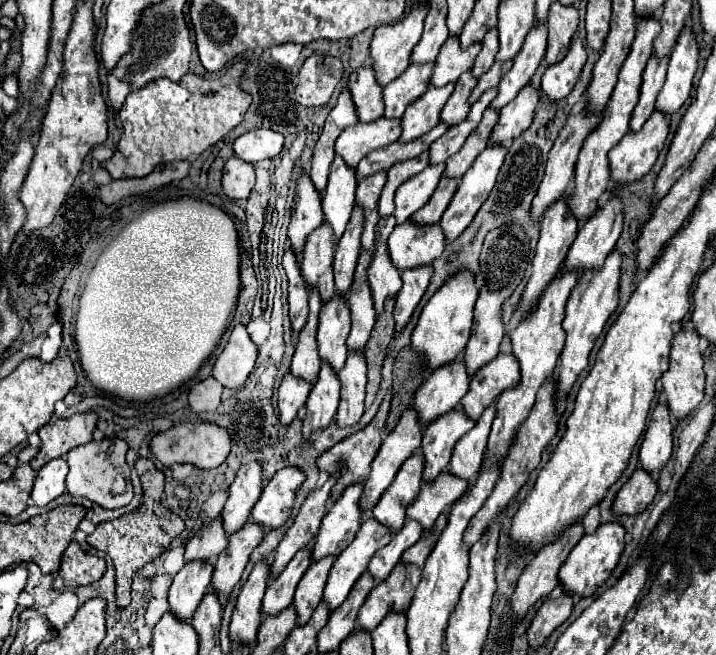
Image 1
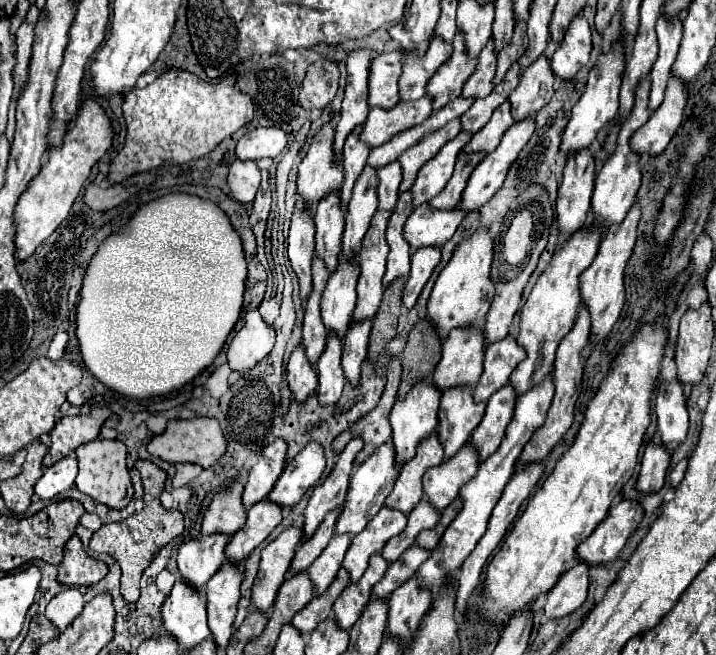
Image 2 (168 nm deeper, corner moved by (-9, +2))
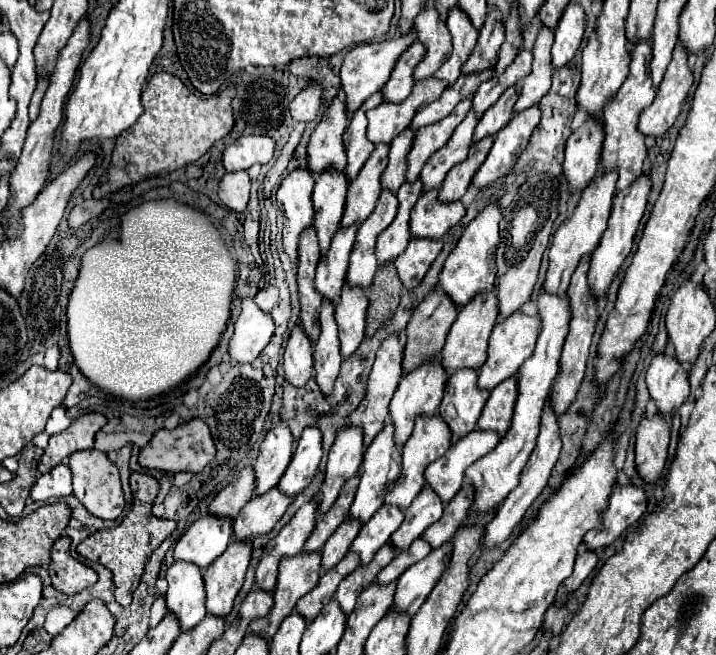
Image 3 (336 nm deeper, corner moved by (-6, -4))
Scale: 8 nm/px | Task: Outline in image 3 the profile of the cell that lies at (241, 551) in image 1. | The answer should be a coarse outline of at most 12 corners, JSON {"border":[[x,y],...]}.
{"border":[[276,487],[234,519],[234,541],[270,533],[292,499]]}

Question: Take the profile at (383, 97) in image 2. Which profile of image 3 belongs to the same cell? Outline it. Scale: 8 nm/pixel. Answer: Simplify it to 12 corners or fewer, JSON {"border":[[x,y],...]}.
{"border":[[414,41],[380,89],[386,103],[402,103],[414,87],[412,71],[424,57]]}

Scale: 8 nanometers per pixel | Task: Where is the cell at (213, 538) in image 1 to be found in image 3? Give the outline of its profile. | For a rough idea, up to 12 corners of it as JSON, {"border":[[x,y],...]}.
{"border":[[244,467],[208,505],[208,515],[236,519],[254,495],[254,471]]}

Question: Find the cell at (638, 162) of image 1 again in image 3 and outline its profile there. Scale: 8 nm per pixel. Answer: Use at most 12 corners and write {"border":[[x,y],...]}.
{"border":[[678,43],[638,131],[654,139],[674,125],[694,77]]}

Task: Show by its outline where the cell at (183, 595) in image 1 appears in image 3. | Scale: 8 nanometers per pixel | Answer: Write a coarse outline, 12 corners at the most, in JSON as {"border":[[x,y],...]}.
{"border":[[206,515],[180,537],[174,559],[206,569],[232,541],[232,521]]}

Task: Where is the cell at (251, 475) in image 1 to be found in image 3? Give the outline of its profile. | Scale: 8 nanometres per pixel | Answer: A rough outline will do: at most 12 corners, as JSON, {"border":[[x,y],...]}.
{"border":[[284,423],[268,431],[254,463],[254,495],[278,485],[292,459]]}

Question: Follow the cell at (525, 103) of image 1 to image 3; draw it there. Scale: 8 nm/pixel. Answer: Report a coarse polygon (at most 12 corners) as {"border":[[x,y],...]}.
{"border":[[548,27],[538,33],[532,49],[532,73],[516,83],[514,113],[540,103],[550,91],[550,47]]}

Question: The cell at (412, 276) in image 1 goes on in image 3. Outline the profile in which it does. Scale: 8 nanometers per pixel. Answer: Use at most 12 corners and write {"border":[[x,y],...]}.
{"border":[[410,239],[394,261],[406,291],[420,285],[442,241]]}

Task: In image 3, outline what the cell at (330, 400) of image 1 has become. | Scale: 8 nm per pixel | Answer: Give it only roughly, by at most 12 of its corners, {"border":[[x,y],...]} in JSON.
{"border":[[334,305],[320,307],[314,379],[330,395],[340,371]]}

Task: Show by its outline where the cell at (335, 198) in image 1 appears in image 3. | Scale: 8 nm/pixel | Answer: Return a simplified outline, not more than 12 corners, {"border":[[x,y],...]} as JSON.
{"border":[[374,93],[344,133],[346,177],[354,181],[374,145],[366,139],[366,111],[382,103]]}

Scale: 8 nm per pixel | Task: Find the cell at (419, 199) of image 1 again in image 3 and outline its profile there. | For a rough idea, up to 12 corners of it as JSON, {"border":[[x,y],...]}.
{"border":[[470,111],[450,141],[424,165],[424,193],[438,189],[446,173],[466,159],[478,119]]}

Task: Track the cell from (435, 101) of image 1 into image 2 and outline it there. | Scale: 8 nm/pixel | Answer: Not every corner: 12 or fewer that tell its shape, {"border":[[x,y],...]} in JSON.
{"border":[[457,31],[455,51],[427,83],[433,109],[457,99],[477,59]]}

